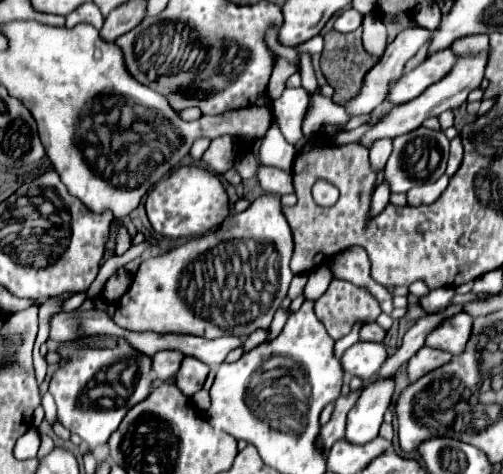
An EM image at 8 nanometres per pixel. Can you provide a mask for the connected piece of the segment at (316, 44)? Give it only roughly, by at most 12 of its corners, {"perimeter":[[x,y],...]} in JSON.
{"perimeter":[[321,34],[310,38],[310,42],[298,46],[298,58],[302,52],[321,54],[323,37]]}

